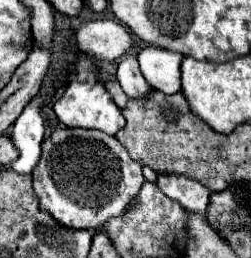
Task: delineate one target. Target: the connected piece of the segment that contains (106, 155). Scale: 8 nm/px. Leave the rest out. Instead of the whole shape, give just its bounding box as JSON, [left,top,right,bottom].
[32,129,144,229]

